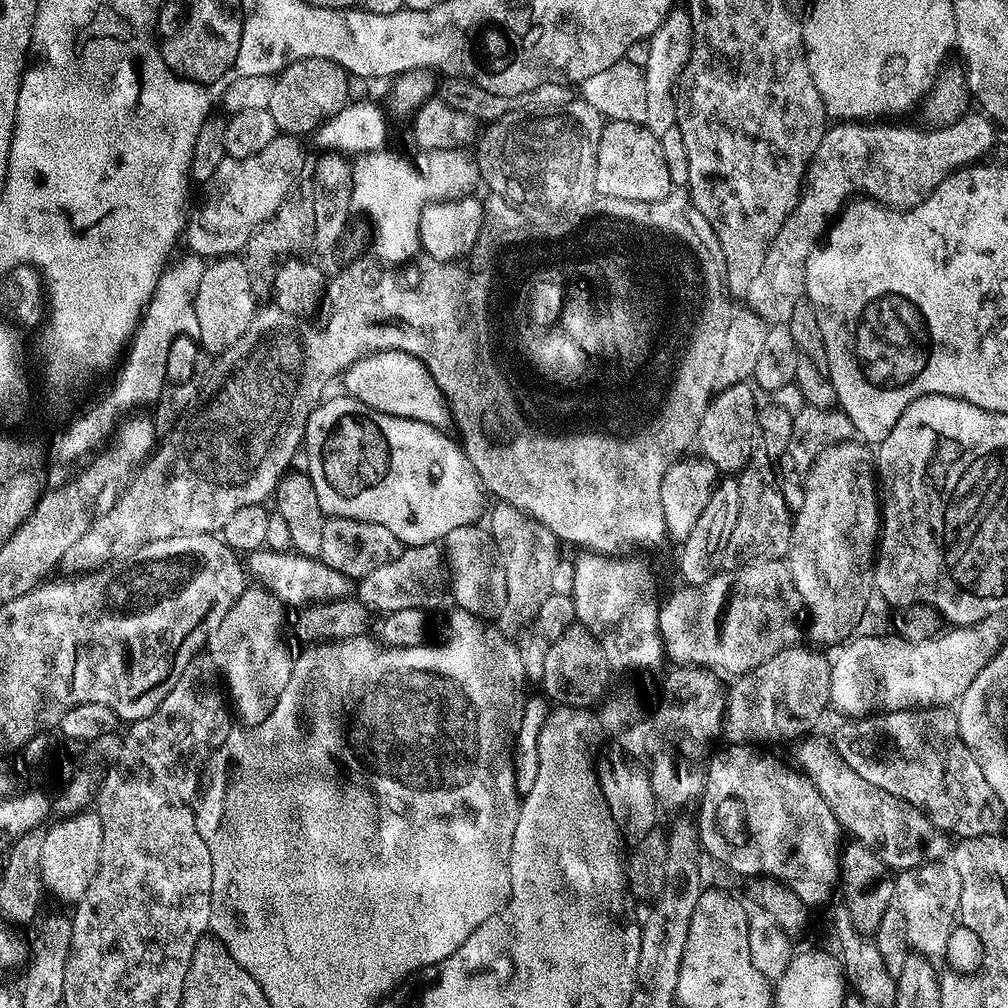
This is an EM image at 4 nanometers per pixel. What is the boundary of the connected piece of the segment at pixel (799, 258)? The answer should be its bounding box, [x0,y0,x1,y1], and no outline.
[746,114,998,326]

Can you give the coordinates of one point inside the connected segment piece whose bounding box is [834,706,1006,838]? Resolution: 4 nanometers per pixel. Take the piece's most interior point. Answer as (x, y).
(917, 754)

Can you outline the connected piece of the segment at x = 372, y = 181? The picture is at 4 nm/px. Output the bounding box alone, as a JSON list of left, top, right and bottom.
[351,148,481,266]

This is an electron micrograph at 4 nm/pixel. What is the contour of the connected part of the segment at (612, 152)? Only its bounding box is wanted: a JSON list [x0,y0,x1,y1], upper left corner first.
[597,120,673,202]

